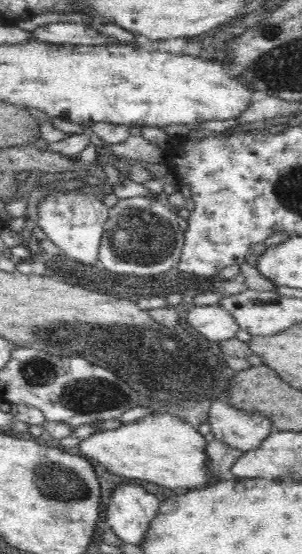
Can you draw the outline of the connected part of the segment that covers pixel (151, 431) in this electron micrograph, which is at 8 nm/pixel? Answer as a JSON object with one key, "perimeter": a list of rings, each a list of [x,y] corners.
{"perimeter":[[[166,412],[153,413],[117,429],[97,432],[83,440],[79,448],[83,457],[91,457],[99,463],[100,469],[107,469],[115,475],[145,479],[169,489],[199,490],[230,477],[215,472],[210,465],[208,445],[207,439],[186,418]]]}

